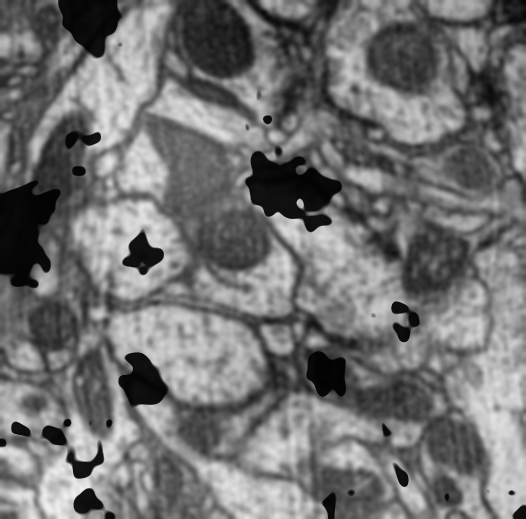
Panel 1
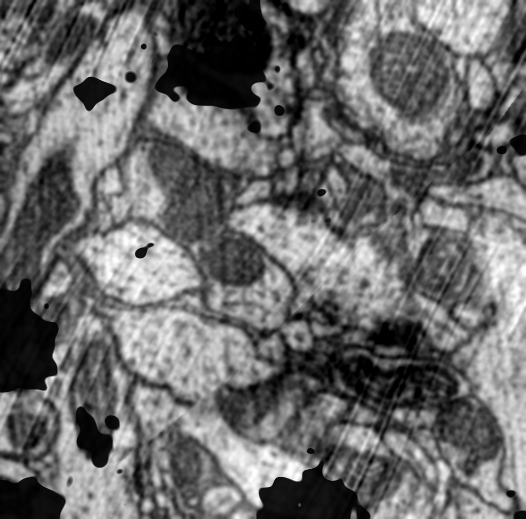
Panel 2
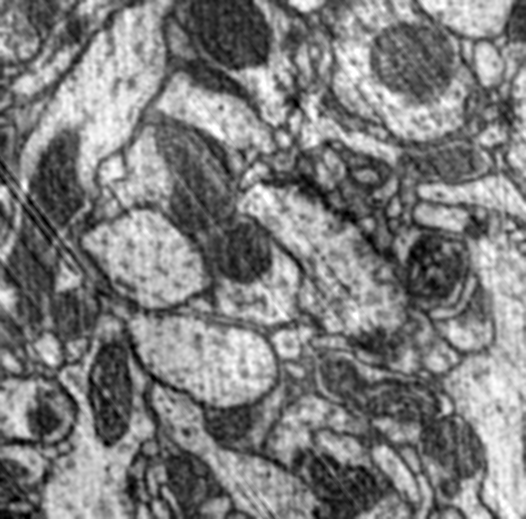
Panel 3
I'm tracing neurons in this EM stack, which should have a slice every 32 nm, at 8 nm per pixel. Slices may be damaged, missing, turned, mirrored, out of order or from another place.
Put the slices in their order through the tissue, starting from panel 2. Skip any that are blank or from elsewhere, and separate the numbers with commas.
2, 3, 1

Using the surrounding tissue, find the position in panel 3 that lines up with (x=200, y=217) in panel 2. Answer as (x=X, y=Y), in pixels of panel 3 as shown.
(x=209, y=198)

